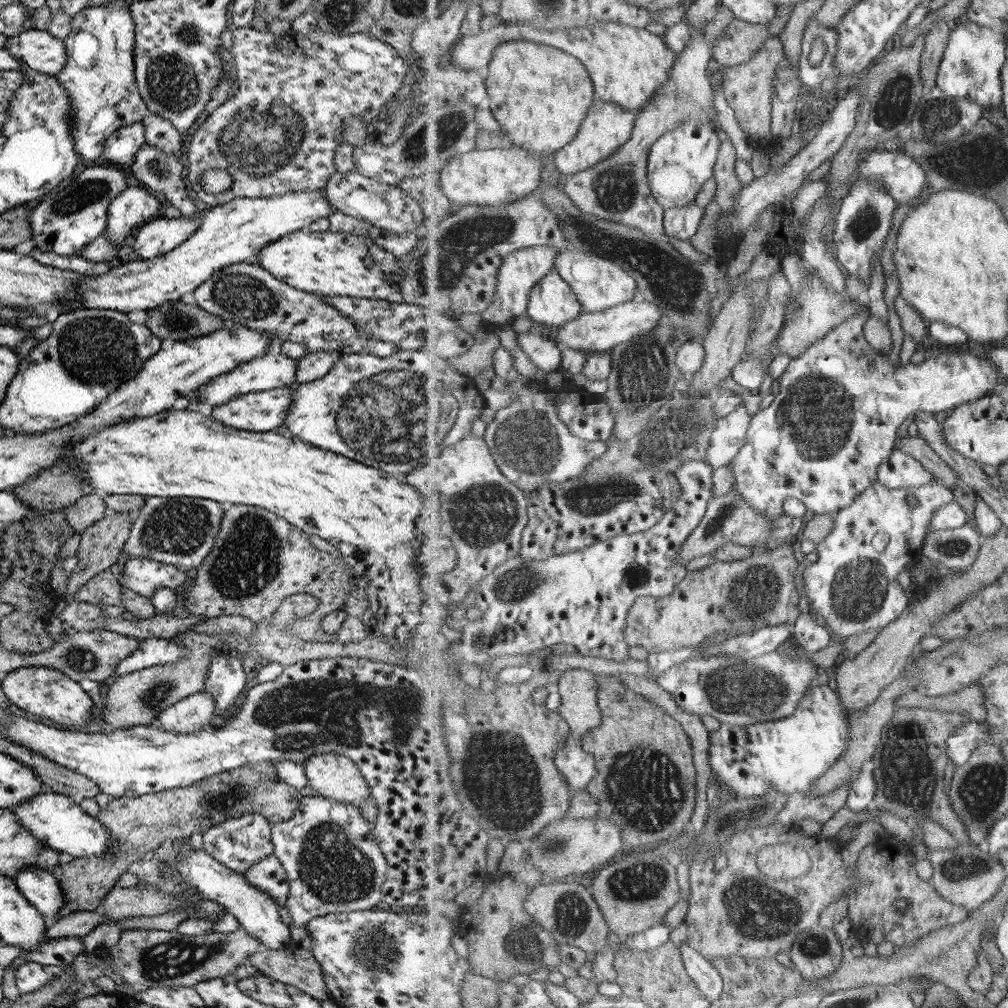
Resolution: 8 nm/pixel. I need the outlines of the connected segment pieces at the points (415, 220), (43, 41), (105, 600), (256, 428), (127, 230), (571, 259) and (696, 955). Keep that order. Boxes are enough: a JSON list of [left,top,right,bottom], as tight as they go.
[[323,170,425,235],[2,26,66,76],[72,571,121,606],[210,386,290,432],[104,186,160,250],[554,248,640,312],[679,941,723,1002]]

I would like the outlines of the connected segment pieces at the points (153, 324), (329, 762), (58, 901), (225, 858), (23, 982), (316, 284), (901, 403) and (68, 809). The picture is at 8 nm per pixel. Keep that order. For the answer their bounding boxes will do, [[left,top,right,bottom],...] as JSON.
[[145,300,224,340],[302,753,370,806],[14,866,64,923],[198,812,273,874],[15,961,65,994],[255,228,403,300],[729,306,1006,521],[9,790,114,857]]

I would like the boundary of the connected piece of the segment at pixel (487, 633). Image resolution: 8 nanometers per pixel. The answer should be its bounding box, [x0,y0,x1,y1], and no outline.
[445,458,715,672]

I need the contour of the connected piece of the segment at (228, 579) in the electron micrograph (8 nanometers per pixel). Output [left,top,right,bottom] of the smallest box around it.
[178,504,353,645]

